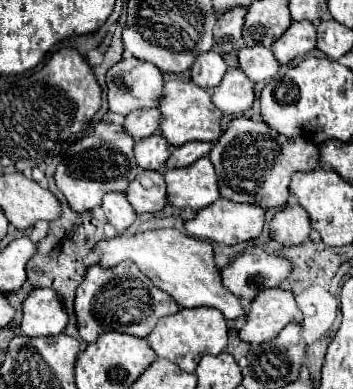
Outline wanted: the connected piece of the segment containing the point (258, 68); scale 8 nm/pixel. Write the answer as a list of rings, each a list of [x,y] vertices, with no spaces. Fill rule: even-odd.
[[[260,45],[238,49],[238,61],[240,61],[240,69],[254,83],[270,81],[280,69],[280,63],[274,57],[272,49],[266,49]]]

